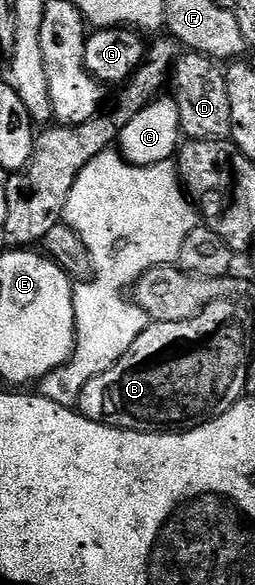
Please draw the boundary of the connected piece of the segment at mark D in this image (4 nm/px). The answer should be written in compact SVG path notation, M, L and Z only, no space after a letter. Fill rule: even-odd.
M194 52L180 53L169 75L169 94L175 99L175 107L179 113L179 129L188 139L230 139L231 113L227 75L216 59Z

